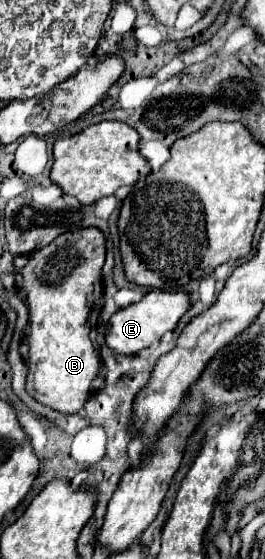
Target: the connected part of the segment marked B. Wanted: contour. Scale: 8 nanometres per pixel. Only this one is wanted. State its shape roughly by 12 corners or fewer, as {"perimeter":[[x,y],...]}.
{"perimeter":[[97,228],[67,232],[19,270],[27,392],[79,412],[99,370],[89,340],[105,262]]}

